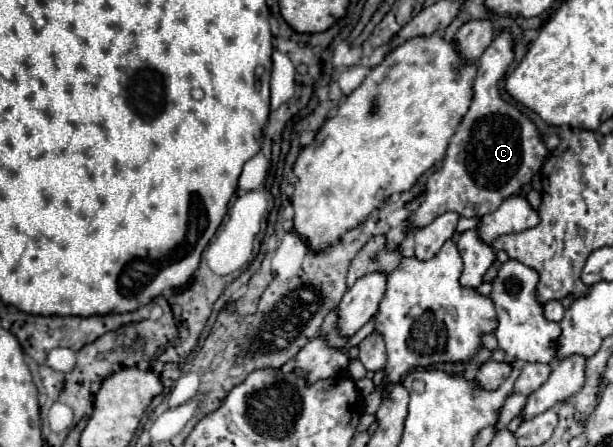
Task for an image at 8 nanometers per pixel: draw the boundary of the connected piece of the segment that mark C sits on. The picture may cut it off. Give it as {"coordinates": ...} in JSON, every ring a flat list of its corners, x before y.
{"coordinates":[[502,30,478,60,472,106,452,136,440,170,426,182,426,200,412,212,414,226,426,226,448,210,460,216,490,214,504,198,518,194,522,184,530,182,532,174,542,168,548,148,542,144,536,124,512,102,500,98,500,80,512,62,514,36,510,30]]}

